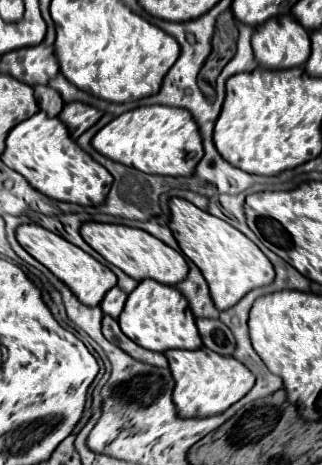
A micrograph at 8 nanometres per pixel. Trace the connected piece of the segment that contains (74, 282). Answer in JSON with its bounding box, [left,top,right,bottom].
[16,224,116,306]

